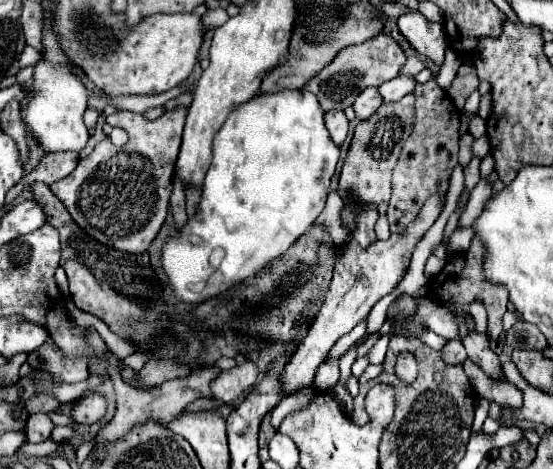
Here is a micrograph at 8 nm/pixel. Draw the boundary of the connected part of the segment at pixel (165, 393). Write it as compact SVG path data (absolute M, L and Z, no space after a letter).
M212 366L212 368L204 368L198 372L190 372L190 376L186 378L174 378L174 380L166 380L160 386L154 388L146 388L146 390L134 390L130 386L126 386L122 382L122 378L118 378L120 370L110 370L107 368L112 382L114 382L114 390L116 390L116 414L114 418L102 426L102 430L98 432L98 444L102 442L114 442L120 438L120 434L126 434L126 430L130 430L130 426L138 424L138 422L146 422L146 420L154 420L154 422L168 422L170 418L178 416L190 402L198 400L198 398L212 398L212 390L210 390L210 382L220 374L220 368Z

